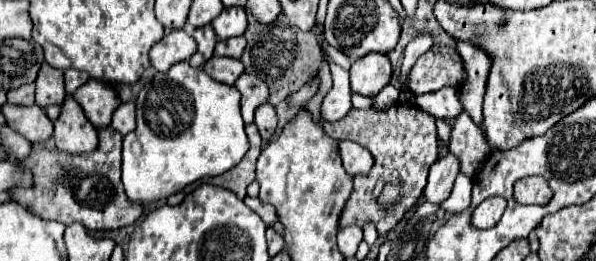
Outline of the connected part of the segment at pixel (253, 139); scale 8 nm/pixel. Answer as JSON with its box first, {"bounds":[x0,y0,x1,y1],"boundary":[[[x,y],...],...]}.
{"bounds":[199,123,261,199],"boundary":[[[255,123],[245,125],[245,131],[247,131],[247,137],[249,137],[251,149],[241,159],[241,163],[237,167],[233,167],[231,171],[219,175],[219,177],[211,177],[209,181],[199,181],[199,183],[209,183],[209,185],[217,185],[217,187],[229,189],[239,199],[245,199],[247,197],[247,191],[245,189],[255,179],[255,163],[257,163],[257,157],[261,153],[261,137],[259,137],[259,131],[257,131],[257,125]]]}

